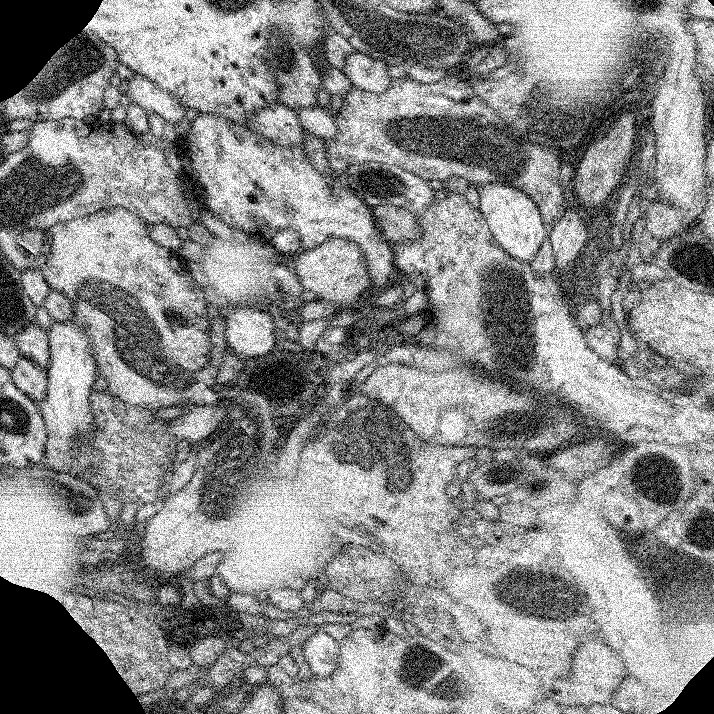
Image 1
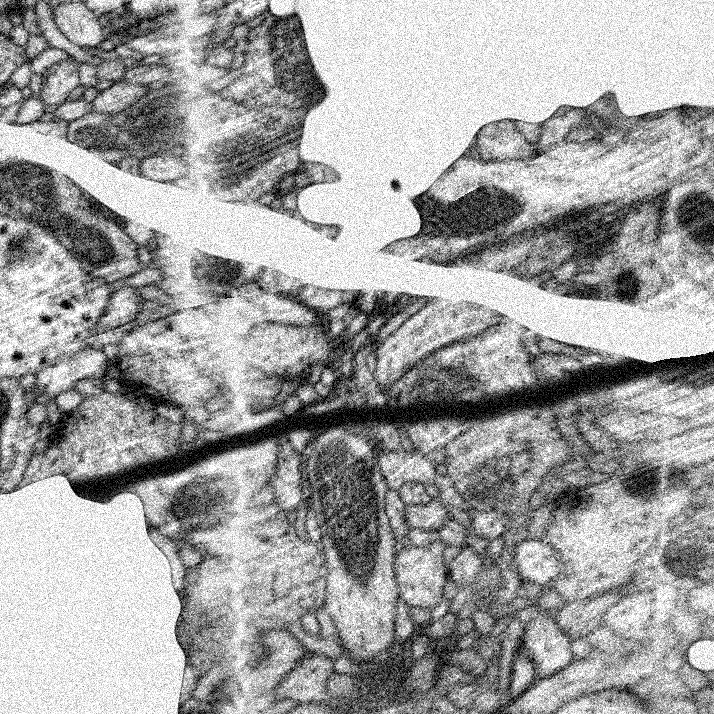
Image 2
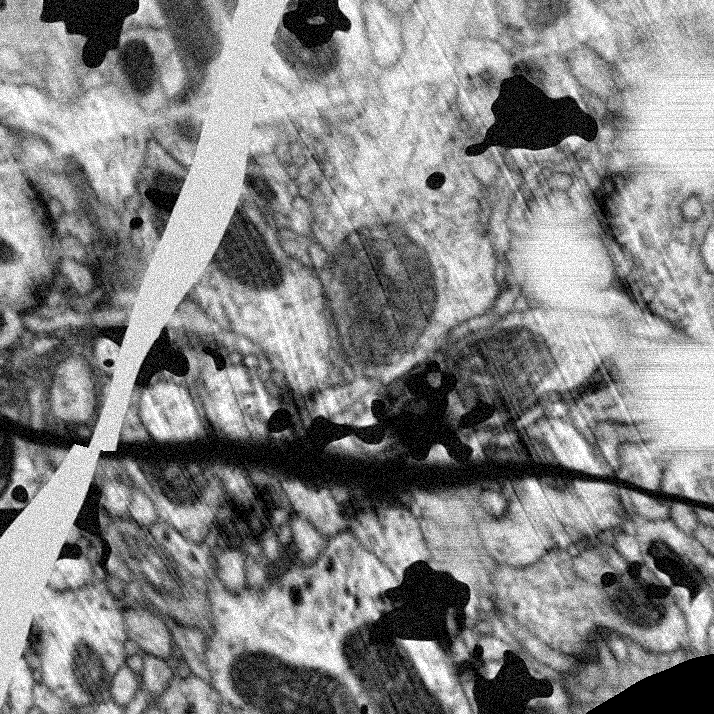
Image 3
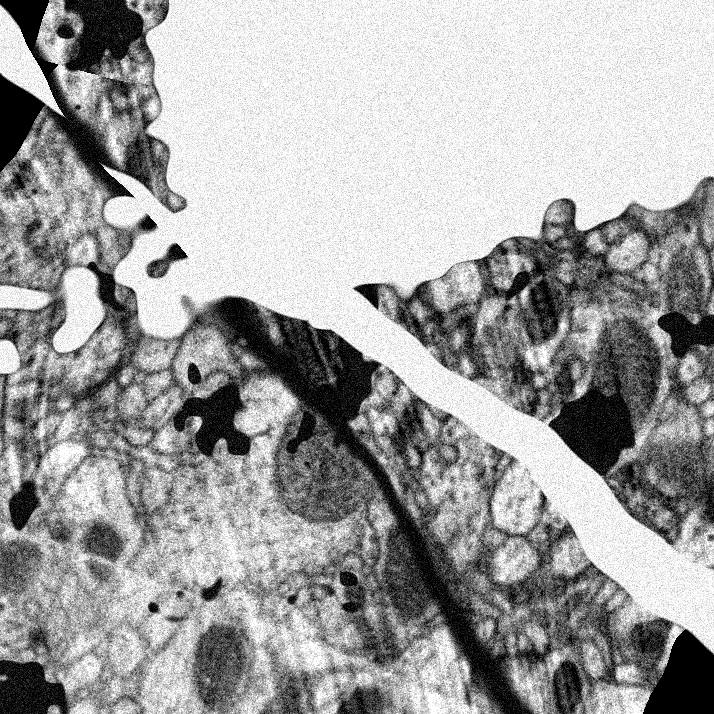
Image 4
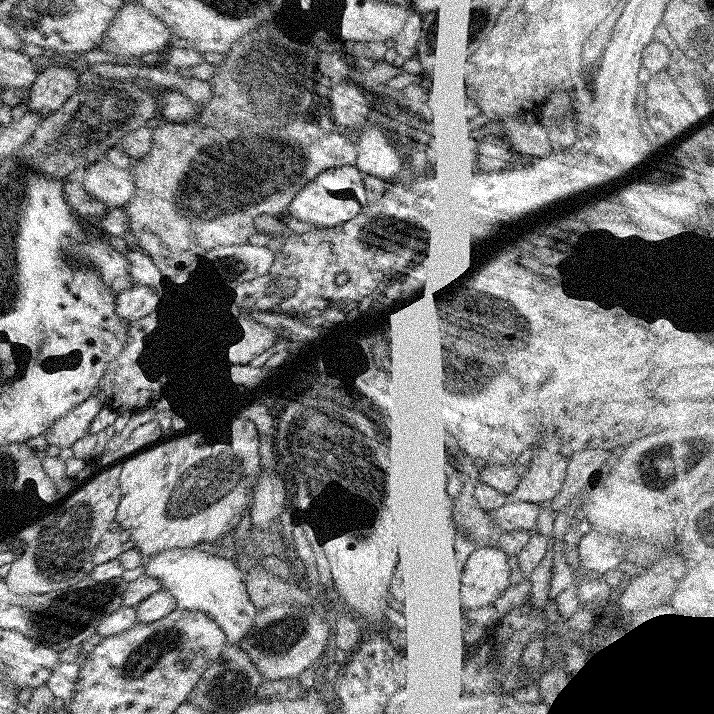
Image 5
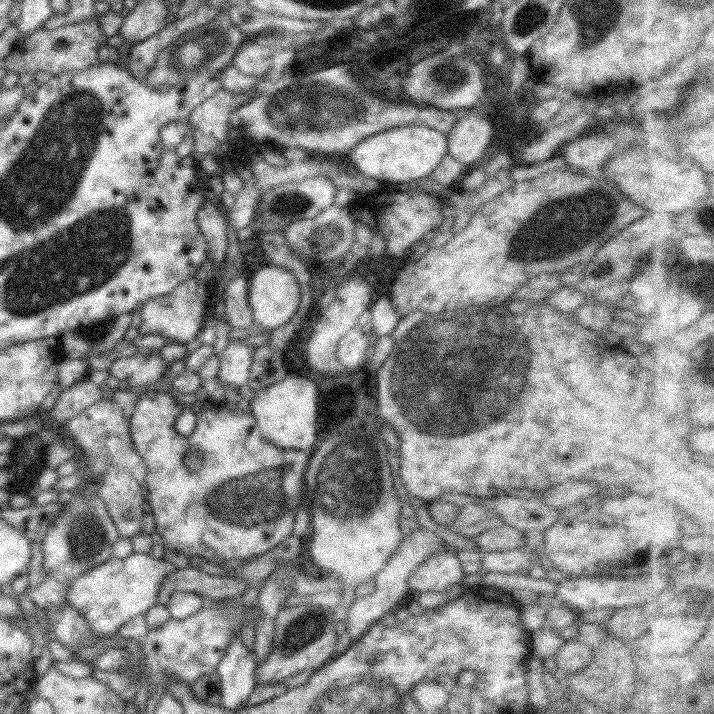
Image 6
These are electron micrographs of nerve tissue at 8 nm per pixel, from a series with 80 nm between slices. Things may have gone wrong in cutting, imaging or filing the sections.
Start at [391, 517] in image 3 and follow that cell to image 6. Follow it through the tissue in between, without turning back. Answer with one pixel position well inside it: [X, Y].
[181, 316]

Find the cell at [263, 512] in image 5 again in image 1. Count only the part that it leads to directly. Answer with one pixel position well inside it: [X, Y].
[202, 420]

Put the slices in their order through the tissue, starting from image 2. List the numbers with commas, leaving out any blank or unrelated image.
2, 1, 5, 4, 3, 6

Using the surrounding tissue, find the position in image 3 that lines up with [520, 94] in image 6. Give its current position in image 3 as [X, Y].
[64, 307]

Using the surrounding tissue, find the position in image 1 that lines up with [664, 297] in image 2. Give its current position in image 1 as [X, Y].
[565, 502]

